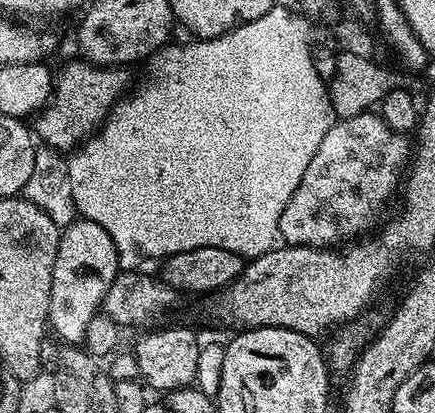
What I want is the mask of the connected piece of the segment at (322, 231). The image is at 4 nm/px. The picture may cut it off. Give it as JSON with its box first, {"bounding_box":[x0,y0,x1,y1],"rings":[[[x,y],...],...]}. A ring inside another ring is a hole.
{"bounding_box":[278,110,412,248],"rings":[[[367,110],[354,117],[339,119],[328,134],[324,134],[324,142],[320,142],[320,150],[312,154],[312,162],[308,162],[308,170],[304,170],[296,194],[288,198],[284,214],[280,214],[278,235],[287,245],[295,248],[334,248],[341,245],[346,242],[341,240],[348,239],[353,232],[364,231],[381,214],[390,195],[397,188],[399,191],[412,159],[411,137],[390,129],[381,115],[374,113],[373,116],[372,113]]]}

